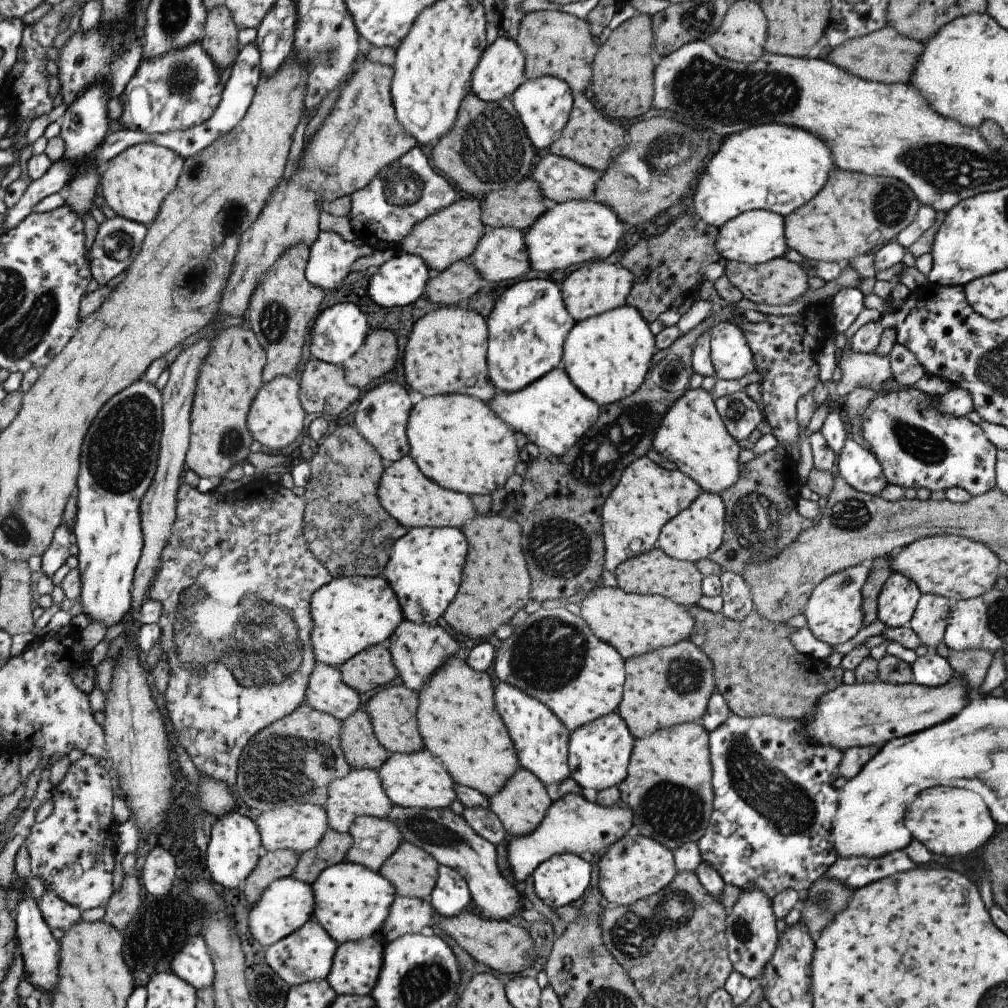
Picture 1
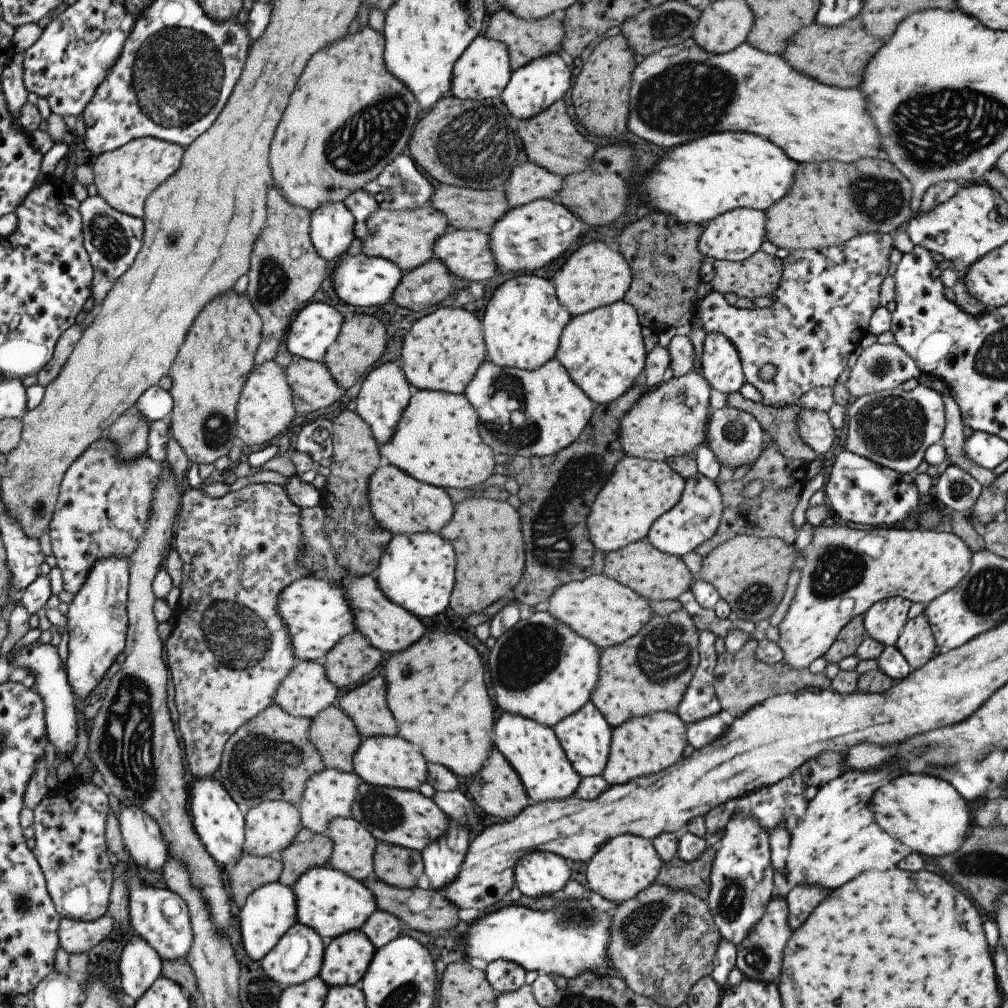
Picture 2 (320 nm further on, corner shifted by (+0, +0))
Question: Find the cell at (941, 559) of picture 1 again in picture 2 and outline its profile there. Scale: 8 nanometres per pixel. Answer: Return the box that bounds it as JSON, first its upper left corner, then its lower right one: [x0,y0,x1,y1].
[776,522,971,670]

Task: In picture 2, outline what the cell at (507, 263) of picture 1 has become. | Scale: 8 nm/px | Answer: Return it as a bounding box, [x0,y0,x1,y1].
[432,226,496,283]

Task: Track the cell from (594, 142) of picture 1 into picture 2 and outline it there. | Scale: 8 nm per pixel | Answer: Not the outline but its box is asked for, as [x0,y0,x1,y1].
[516,99,596,177]

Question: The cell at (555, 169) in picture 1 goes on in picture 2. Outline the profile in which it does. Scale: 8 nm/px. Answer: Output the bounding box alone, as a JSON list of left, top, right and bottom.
[501,160,562,209]

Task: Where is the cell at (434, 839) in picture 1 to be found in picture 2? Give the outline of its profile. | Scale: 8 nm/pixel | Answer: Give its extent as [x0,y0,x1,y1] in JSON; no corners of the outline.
[350,781,446,852]

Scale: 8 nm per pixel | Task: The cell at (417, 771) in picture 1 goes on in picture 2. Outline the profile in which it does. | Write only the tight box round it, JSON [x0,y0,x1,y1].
[352,735,428,790]

